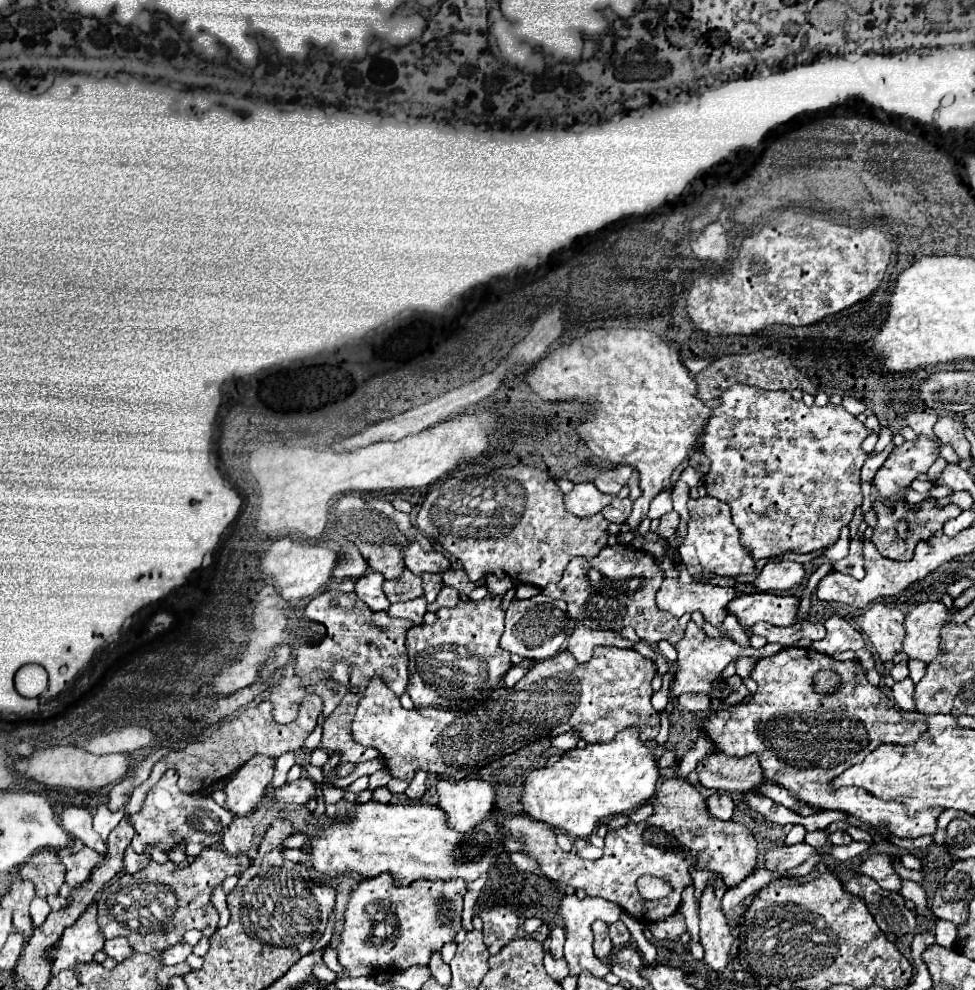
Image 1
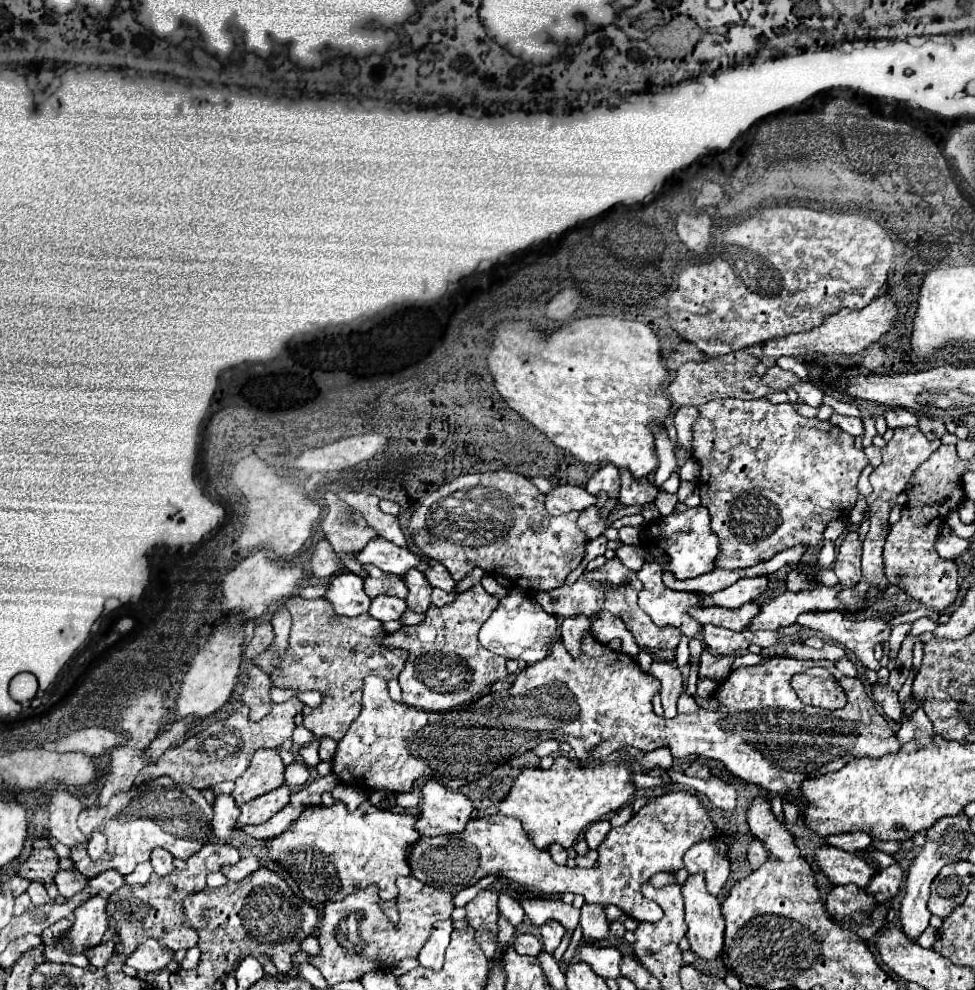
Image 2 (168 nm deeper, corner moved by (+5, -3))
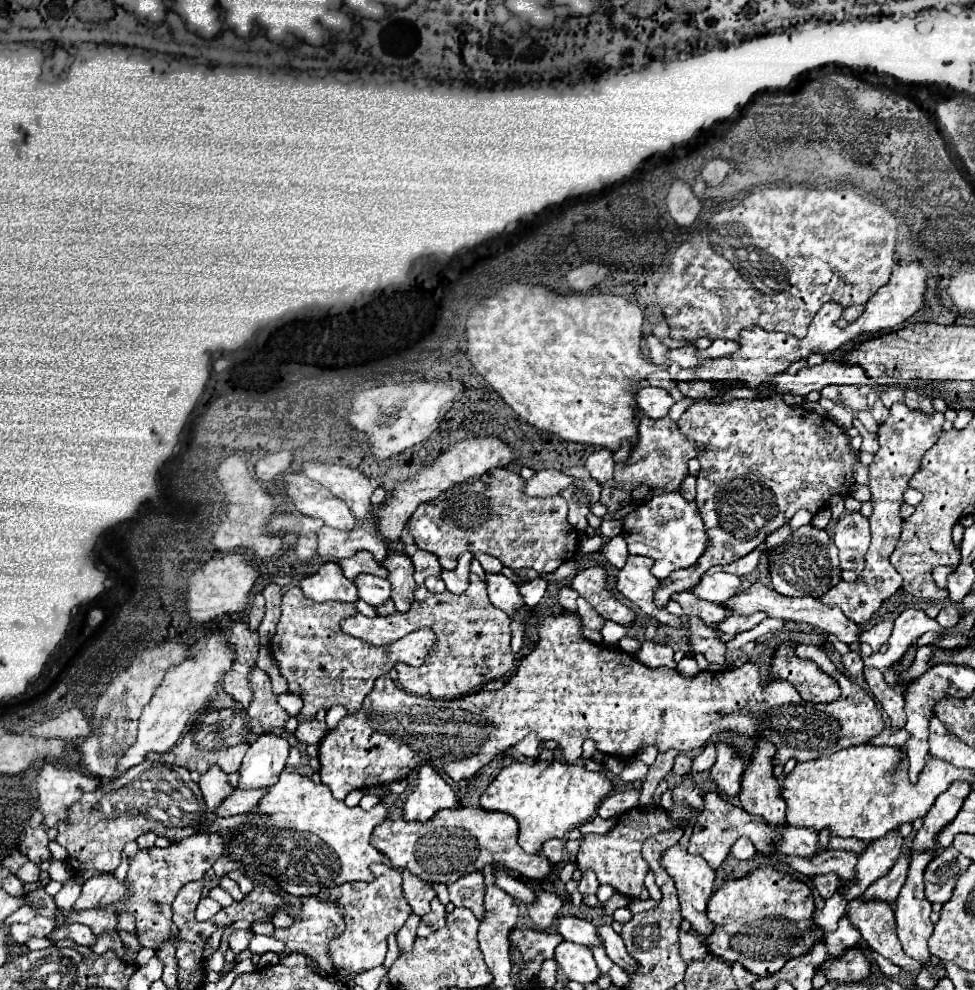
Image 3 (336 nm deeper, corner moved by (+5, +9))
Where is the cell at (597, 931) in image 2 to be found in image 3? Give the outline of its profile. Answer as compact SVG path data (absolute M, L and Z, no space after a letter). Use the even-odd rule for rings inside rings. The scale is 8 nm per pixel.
M586 872L586 874L582 874L582 880L580 880L580 884L578 884L578 890L580 890L580 894L582 894L582 898L586 898L586 896L590 896L590 894L596 894L598 892L598 880L596 880L596 874L594 872Z

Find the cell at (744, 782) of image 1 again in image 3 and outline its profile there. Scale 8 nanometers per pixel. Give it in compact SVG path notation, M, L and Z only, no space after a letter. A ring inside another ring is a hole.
M678 754L676 760L674 760L672 772L676 772L676 774L688 774L690 768L692 768L692 758L688 758L686 754Z

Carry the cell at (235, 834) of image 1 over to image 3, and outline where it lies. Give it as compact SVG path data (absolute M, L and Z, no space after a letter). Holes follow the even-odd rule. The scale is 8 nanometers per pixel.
M210 768L198 782L200 790L202 790L202 796L206 800L206 806L214 812L232 792L234 788L228 784L228 774L220 768Z

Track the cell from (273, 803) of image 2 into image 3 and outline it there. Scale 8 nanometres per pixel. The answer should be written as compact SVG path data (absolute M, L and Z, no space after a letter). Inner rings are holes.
M234 790L232 796L228 800L224 800L224 804L220 804L220 808L216 808L218 816L234 816L234 814L246 814L258 808L260 800L264 798L266 790Z

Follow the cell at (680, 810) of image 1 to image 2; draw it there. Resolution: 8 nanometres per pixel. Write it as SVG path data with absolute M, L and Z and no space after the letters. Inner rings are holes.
M670 792L658 798L652 798L638 814L634 814L628 824L620 826L620 828L612 828L610 834L606 836L606 840L596 848L598 850L598 866L596 868L568 868L568 866L558 866L554 864L554 860L550 858L548 850L538 850L532 840L528 838L528 834L522 830L520 820L510 818L510 816L502 816L502 814L492 814L486 818L472 818L466 828L462 832L456 834L442 834L442 836L432 836L432 838L424 838L420 842L416 842L416 846L412 844L412 848L408 850L408 866L412 868L412 876L418 878L422 884L440 888L448 894L458 894L464 888L474 886L478 880L482 880L484 876L504 876L512 882L518 882L522 886L530 886L536 888L544 894L562 894L562 892L572 892L572 894L582 894L586 898L586 902L590 904L614 904L618 906L624 914L632 916L638 922L658 922L664 912L658 904L654 904L652 900L646 900L640 892L642 884L648 882L648 878L656 872L670 872L670 870L680 870L680 860L684 856L684 852L694 846L700 840L710 840L718 836L716 826L712 824L706 808L698 802L696 796L686 794L686 792Z

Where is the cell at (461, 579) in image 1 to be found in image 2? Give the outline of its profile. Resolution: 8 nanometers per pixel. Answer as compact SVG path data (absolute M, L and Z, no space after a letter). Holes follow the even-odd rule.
M430 562L430 564L432 566L428 570L424 570L424 576L426 576L428 584L432 588L440 588L440 590L446 590L446 592L454 592L456 582L452 580L450 572L442 564L438 564L438 562Z

